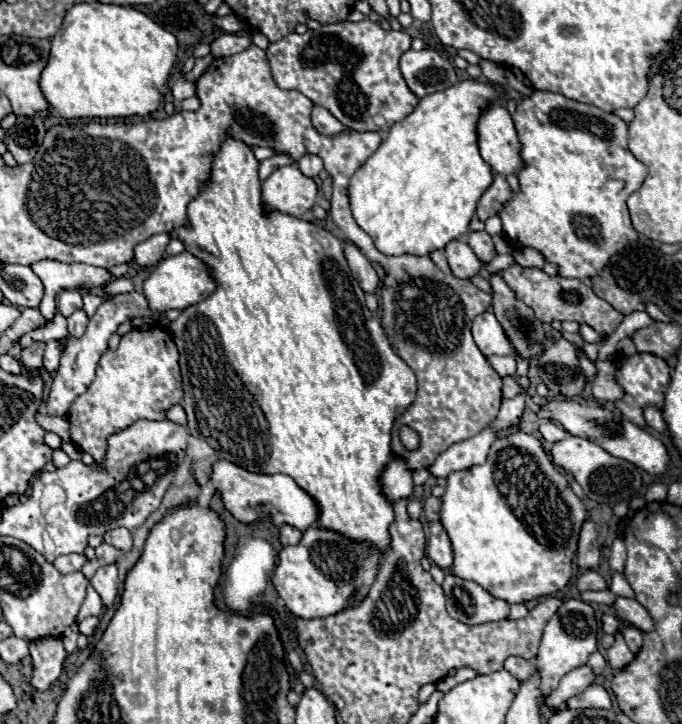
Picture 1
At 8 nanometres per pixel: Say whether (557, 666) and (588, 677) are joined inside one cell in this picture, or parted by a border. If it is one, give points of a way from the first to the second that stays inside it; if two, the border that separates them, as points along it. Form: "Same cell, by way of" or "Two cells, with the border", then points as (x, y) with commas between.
Two cells, with the border (544, 699), (556, 689), (564, 675), (573, 671), (576, 667), (586, 665)

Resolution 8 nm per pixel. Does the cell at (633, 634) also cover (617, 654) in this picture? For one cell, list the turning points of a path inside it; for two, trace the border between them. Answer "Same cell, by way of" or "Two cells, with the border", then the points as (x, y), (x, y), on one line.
Two cells, with the border (621, 629), (623, 631), (625, 642), (628, 644), (630, 651), (632, 651), (632, 653), (635, 654)

